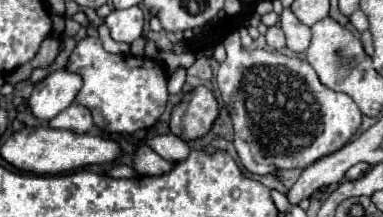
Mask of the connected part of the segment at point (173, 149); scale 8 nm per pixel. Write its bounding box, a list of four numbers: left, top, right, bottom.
[136,133,190,163]

